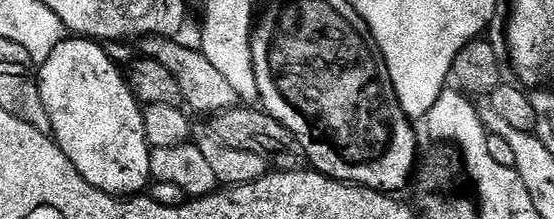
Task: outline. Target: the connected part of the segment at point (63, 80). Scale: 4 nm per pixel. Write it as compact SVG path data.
M90 37L63 38L56 49L52 49L52 57L44 61L36 71L40 97L44 101L44 109L48 113L48 121L52 121L52 138L59 149L72 161L72 165L80 173L88 185L106 191L115 197L134 197L142 190L146 182L151 182L150 174L150 142L144 137L143 108L139 100L134 98L133 90L118 72L119 64L106 54L102 43L93 43Z

